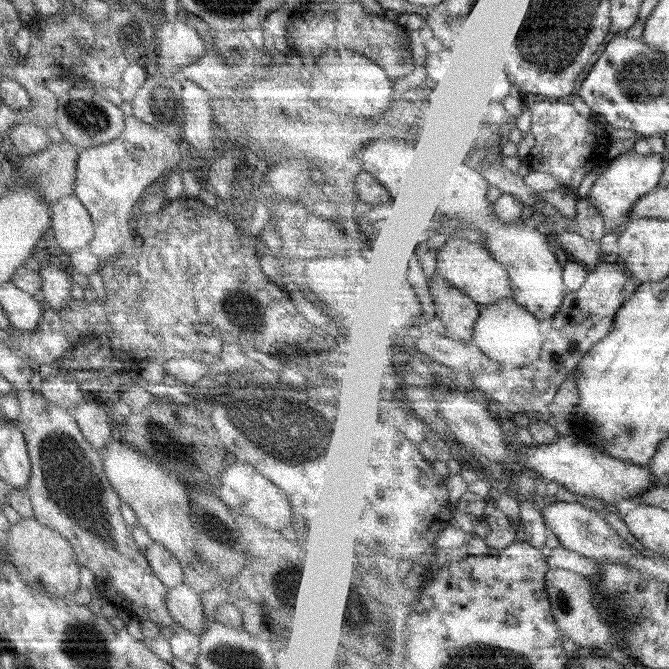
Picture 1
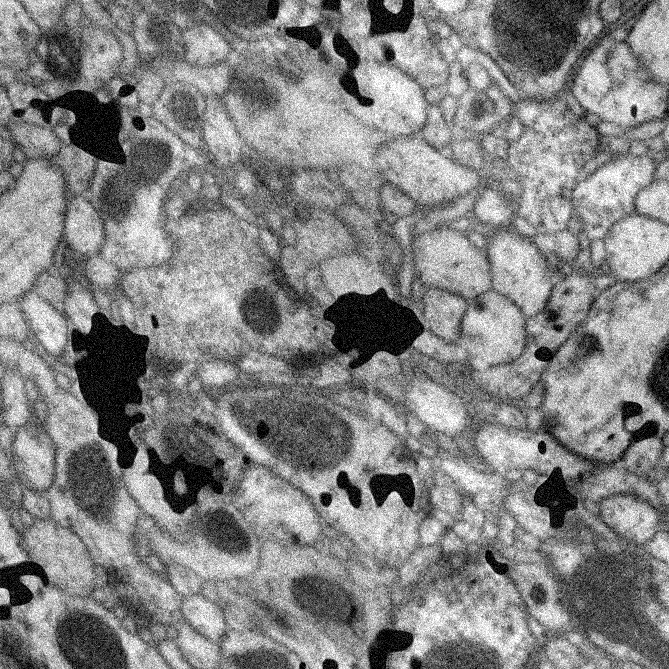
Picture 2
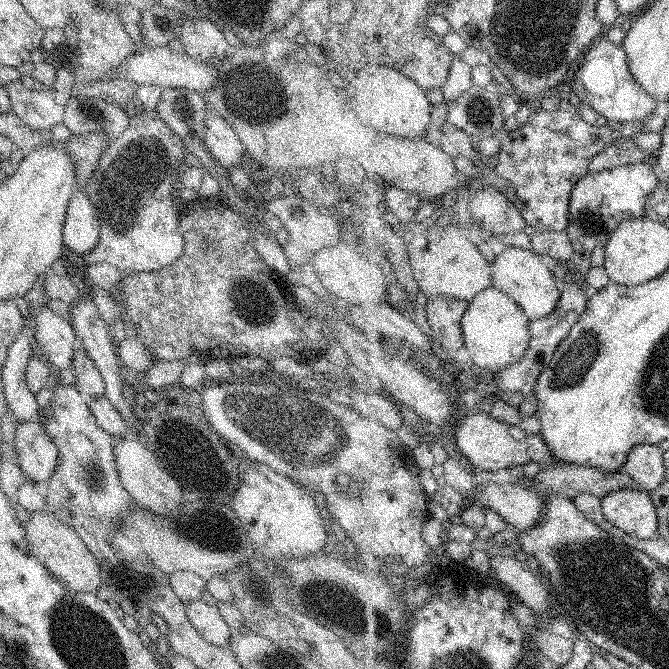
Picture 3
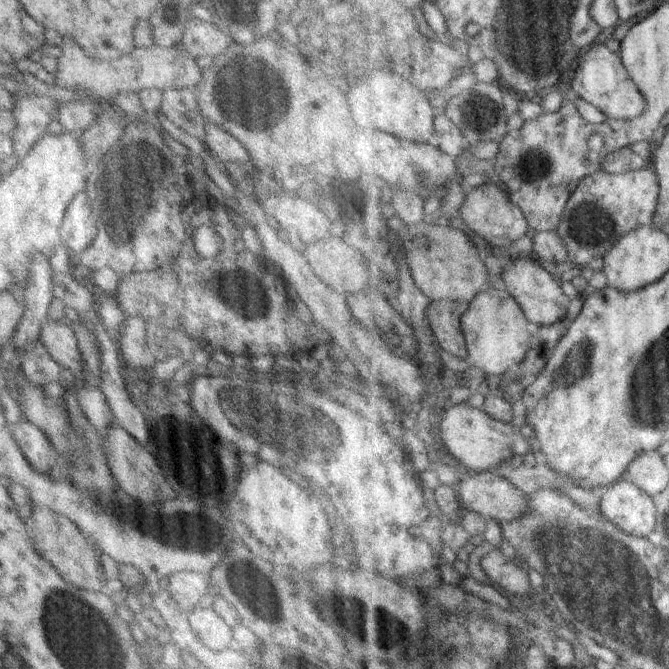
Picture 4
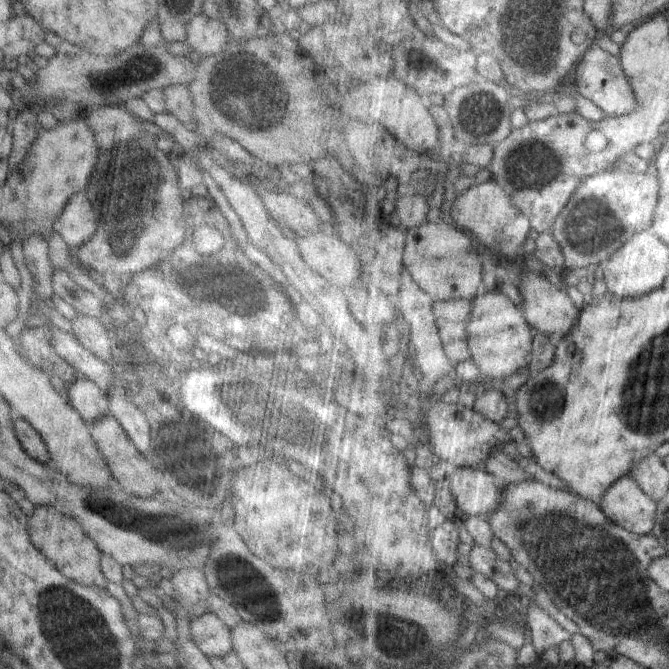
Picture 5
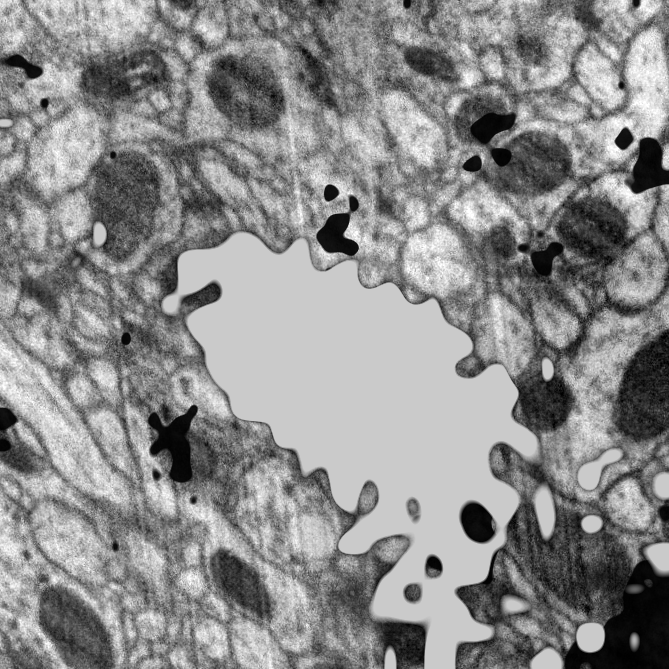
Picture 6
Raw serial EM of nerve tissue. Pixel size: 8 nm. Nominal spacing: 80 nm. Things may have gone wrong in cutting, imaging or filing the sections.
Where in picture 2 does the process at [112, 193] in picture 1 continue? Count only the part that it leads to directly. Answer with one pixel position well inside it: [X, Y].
[130, 182]

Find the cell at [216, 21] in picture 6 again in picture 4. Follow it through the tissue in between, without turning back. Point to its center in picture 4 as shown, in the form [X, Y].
[198, 38]

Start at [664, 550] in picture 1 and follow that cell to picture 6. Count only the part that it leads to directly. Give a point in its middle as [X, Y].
[628, 506]

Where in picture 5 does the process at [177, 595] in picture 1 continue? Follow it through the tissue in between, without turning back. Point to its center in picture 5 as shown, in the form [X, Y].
[211, 637]

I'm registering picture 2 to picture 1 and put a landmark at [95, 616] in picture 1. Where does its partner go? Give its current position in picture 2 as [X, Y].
[105, 619]

